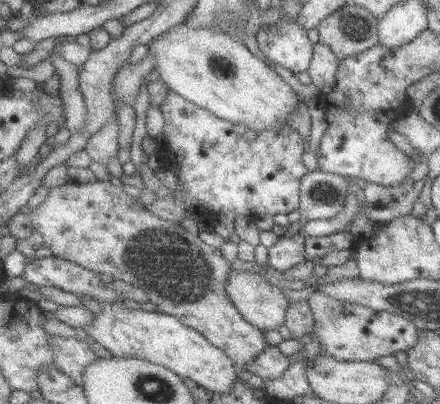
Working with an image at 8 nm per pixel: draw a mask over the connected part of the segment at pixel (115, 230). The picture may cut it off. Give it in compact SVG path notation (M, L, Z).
M97 180L96 182L88 182L88 184L76 183L68 181L66 185L56 187L51 192L51 195L48 196L45 201L39 204L33 209L28 209L26 206L24 212L30 217L32 224L36 231L41 233L43 237L43 244L49 247L53 252L54 257L66 259L84 268L93 270L97 273L112 275L116 280L128 281L134 284L134 286L142 287L146 289L150 302L154 303L158 310L166 314L171 314L176 316L176 318L181 319L182 322L185 322L188 326L193 327L195 330L198 330L202 335L206 336L206 339L210 340L210 343L214 343L214 346L225 350L230 358L233 359L235 364L240 365L242 370L247 370L247 366L255 360L255 358L264 352L265 348L269 346L266 343L266 338L264 338L264 331L260 328L253 326L249 320L243 317L243 314L234 306L234 303L231 301L231 298L226 294L226 283L233 271L231 267L231 261L226 260L222 255L221 247L210 246L206 242L202 242L198 235L190 234L184 229L183 225L179 223L172 222L170 220L164 220L159 216L150 212L148 207L144 207L136 198L132 198L130 194L126 194L124 190L114 186L112 182L106 180Z

